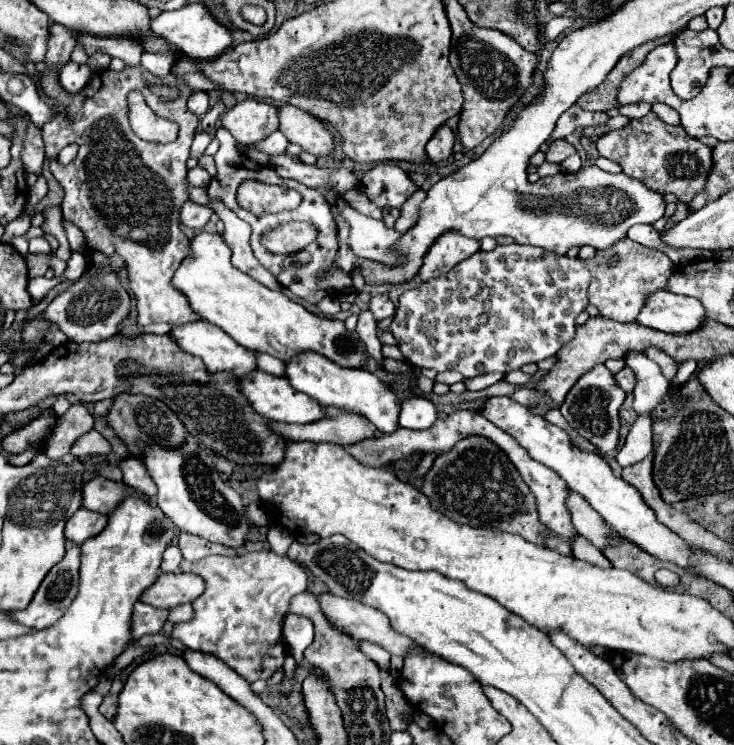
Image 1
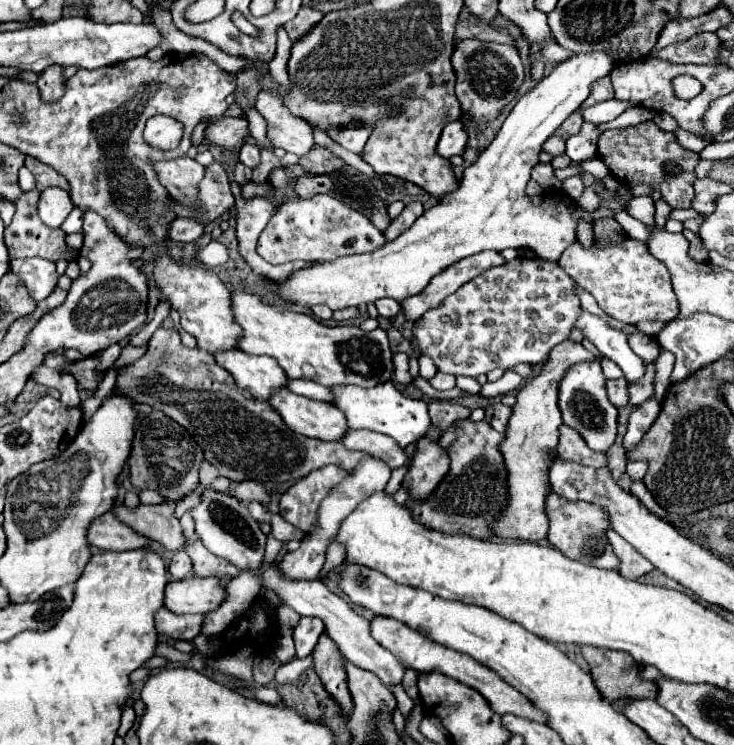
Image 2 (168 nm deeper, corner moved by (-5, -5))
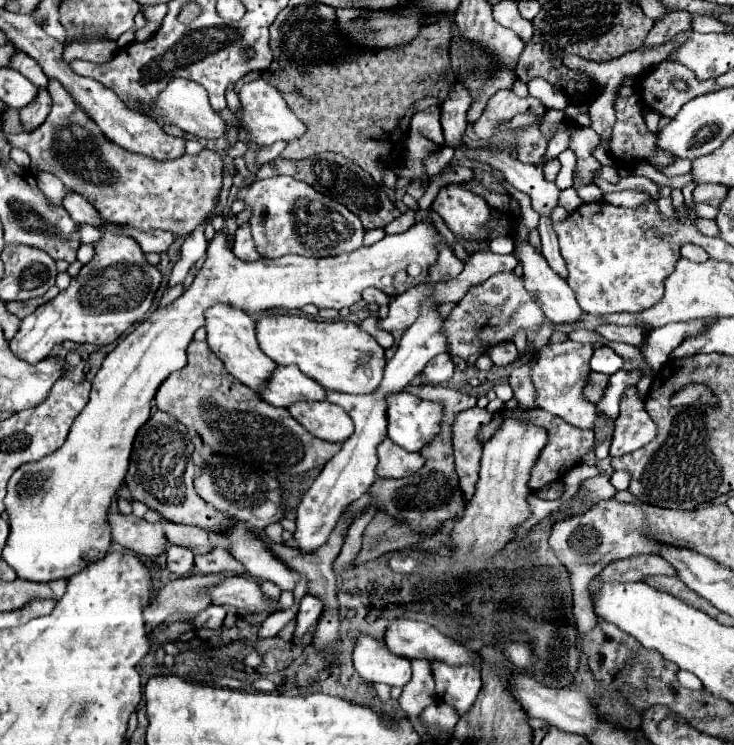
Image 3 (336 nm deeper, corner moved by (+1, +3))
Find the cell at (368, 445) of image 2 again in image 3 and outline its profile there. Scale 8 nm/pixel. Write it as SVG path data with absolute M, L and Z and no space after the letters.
M384 438L378 444L378 476L380 478L404 478L414 474L424 460L418 452L408 452L400 446L396 446L390 438Z

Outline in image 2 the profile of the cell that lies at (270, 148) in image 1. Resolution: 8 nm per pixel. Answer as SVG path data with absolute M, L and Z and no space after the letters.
M244 144L240 154L238 154L240 162L246 164L248 168L256 168L260 164L260 150L256 146L250 146L250 144Z

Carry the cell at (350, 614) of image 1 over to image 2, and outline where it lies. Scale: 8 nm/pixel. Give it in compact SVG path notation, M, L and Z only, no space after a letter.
M376 616L372 620L372 636L378 644L382 644L386 650L390 650L406 668L412 668L416 672L442 672L442 674L448 674L450 678L454 678L458 682L464 682L470 688L478 690L490 702L492 710L498 712L500 716L502 714L516 714L520 718L530 718L530 720L548 724L546 714L542 714L542 710L538 710L522 692L514 690L514 686L506 684L504 678L498 678L498 674L494 674L494 670L484 668L482 664L478 664L470 656L466 656L462 652L456 652L456 650L450 650L446 646L440 646L440 644L432 642L430 638L426 638L424 634L412 630L410 626L398 622L394 618L386 618L386 616Z

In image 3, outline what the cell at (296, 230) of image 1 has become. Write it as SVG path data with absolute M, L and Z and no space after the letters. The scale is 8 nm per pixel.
M274 176L268 180L254 180L238 192L238 198L242 198L242 196L244 196L246 204L252 206L250 224L252 224L254 244L256 244L258 252L264 254L266 258L280 258L286 254L302 254L302 256L316 256L316 258L336 256L342 252L352 252L352 250L360 248L364 242L366 230L364 230L360 218L356 218L356 214L352 214L344 204L338 204L336 200L320 194L306 182L294 180L292 176Z

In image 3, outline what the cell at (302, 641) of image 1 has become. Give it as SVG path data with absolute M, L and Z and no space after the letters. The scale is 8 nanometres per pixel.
M306 594L300 602L300 610L296 616L296 628L292 634L292 644L298 644L304 640L304 636L312 630L312 626L320 618L320 614L322 614L322 602L316 596Z

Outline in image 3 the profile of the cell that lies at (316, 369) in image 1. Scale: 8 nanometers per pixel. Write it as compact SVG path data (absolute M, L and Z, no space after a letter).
M408 392L386 398L388 436L404 450L418 452L440 432L442 404L420 400Z

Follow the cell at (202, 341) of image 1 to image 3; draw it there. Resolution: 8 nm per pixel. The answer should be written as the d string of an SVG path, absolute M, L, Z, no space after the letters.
M276 366L268 382L260 388L260 396L272 406L288 408L298 400L324 400L324 388L296 366Z

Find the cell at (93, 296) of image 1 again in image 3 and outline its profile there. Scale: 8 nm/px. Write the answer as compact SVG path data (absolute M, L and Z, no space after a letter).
M102 226L98 230L102 238L94 244L92 260L82 266L66 290L26 316L20 330L10 340L10 350L20 360L38 364L50 356L50 350L56 344L62 344L64 340L106 346L134 326L134 322L140 322L150 310L154 292L162 280L158 268L146 262L140 244L132 236L124 232L110 232Z

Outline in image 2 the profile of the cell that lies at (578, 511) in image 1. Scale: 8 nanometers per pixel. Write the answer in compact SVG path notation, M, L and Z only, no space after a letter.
M608 530L608 540L614 548L614 554L620 558L620 574L628 580L636 580L648 572L654 570L654 566L634 550L634 546L630 546L622 536L618 536L614 530Z

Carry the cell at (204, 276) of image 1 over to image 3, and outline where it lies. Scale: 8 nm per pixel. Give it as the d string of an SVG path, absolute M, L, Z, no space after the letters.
M278 314L256 320L260 350L276 364L294 364L320 386L348 394L372 394L382 382L386 366L384 348L356 322L316 322L308 316Z

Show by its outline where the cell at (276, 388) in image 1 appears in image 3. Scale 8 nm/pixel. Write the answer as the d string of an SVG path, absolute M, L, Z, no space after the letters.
M296 402L290 408L290 414L300 422L310 434L330 442L344 442L352 434L350 416L332 402Z

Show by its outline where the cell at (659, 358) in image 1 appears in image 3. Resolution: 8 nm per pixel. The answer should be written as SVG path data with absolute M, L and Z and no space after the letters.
M604 324L604 326L598 326L596 330L600 330L600 336L604 336L608 342L626 342L632 346L640 346L644 342L644 336L646 336L646 332L642 328L636 328L636 326Z

